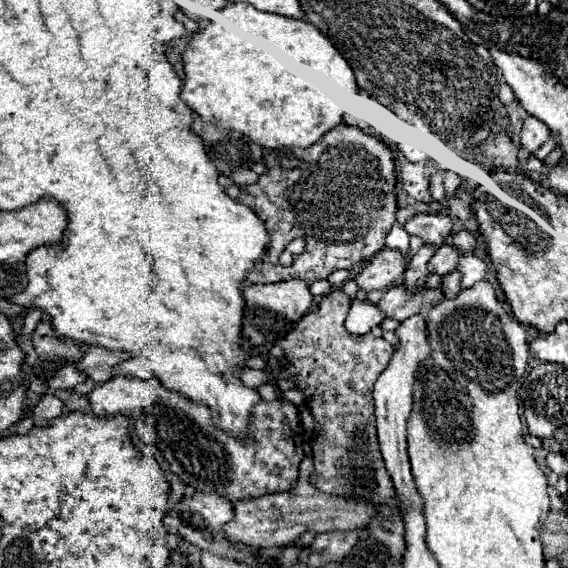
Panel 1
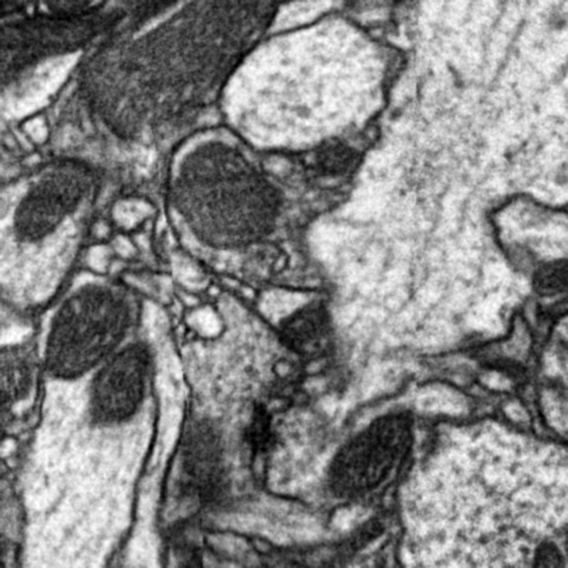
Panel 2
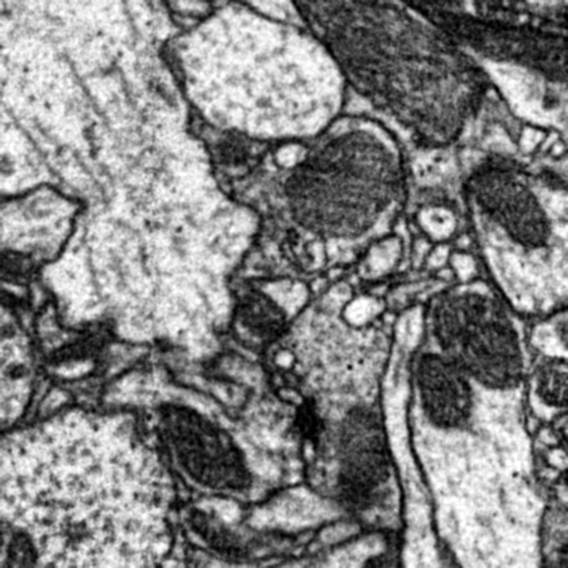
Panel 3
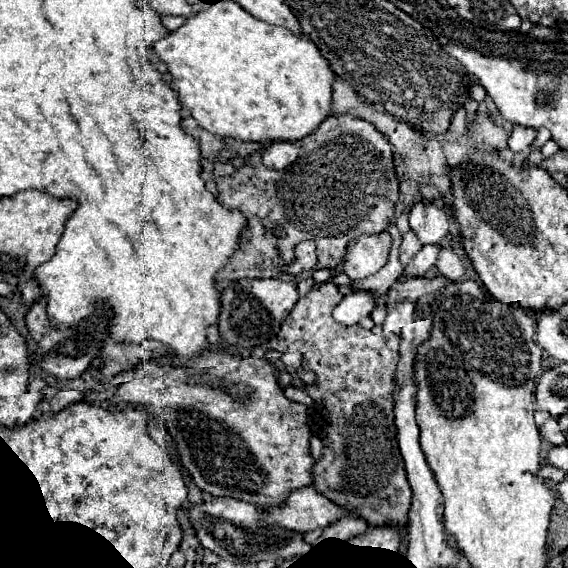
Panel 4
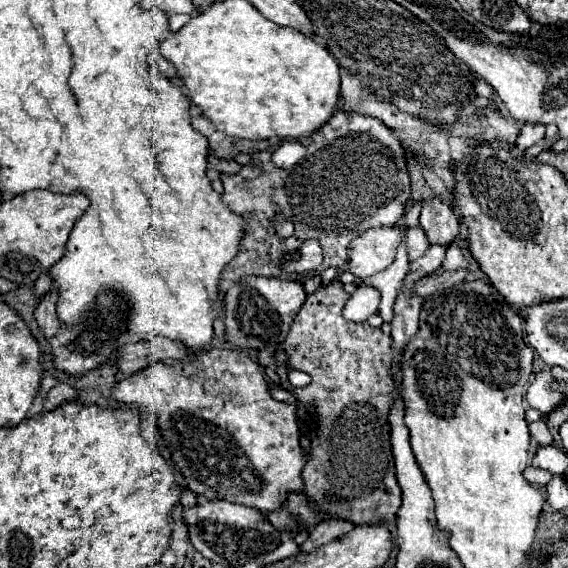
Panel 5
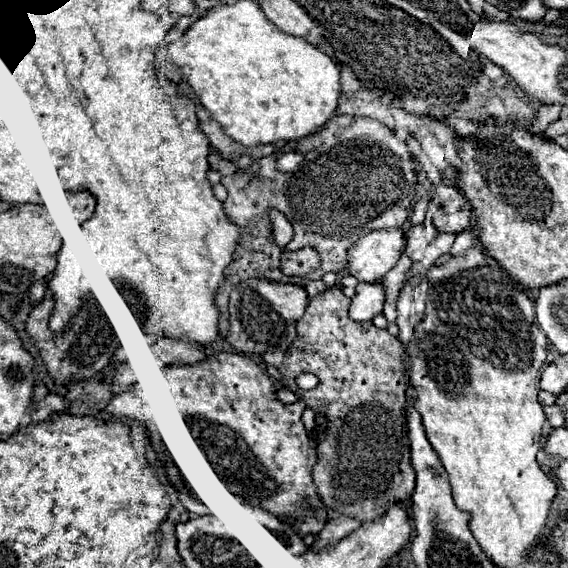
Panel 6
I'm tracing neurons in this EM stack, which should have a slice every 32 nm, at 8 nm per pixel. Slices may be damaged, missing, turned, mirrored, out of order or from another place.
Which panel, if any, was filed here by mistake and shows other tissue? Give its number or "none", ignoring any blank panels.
none

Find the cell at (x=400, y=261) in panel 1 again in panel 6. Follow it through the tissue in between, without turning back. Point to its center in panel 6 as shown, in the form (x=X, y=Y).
(x=369, y=260)

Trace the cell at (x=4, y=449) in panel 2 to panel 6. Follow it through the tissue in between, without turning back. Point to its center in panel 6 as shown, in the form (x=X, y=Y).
(x=561, y=443)

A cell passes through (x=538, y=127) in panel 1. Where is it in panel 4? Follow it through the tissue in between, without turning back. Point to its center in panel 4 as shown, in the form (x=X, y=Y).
(x=522, y=138)

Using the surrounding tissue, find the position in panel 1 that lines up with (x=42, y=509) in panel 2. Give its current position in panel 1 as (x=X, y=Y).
(x=519, y=526)

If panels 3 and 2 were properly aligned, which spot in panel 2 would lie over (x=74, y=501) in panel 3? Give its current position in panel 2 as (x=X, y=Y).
(x=494, y=511)

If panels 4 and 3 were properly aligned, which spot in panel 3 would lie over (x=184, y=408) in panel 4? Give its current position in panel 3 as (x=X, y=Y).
(x=175, y=409)

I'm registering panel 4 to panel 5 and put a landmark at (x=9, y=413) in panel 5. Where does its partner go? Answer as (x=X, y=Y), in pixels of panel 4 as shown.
(x=18, y=412)

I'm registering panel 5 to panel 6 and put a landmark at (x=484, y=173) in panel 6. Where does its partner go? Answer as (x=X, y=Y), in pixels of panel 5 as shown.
(x=472, y=187)

